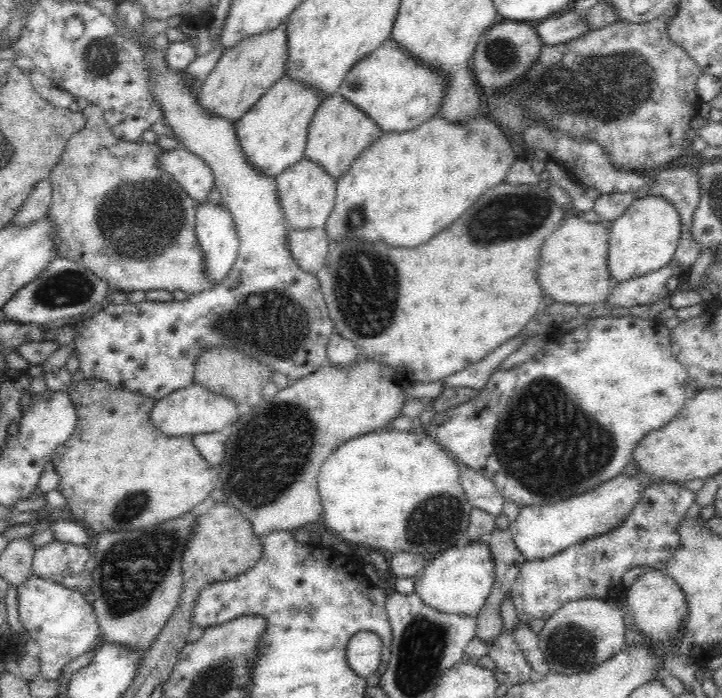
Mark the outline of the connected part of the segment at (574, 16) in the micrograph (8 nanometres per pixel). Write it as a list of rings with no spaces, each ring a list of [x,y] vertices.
[[[569,11],[560,18],[546,18],[534,24],[538,39],[543,45],[553,45],[568,42],[570,38],[582,36],[588,32],[584,13]]]

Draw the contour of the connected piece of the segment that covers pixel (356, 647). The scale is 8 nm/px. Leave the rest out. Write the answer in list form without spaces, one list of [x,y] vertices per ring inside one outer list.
[[[356,632],[346,646],[348,667],[356,675],[366,679],[371,674],[376,673],[378,664],[380,664],[380,652],[382,652],[382,643],[380,643],[380,637],[376,633]]]

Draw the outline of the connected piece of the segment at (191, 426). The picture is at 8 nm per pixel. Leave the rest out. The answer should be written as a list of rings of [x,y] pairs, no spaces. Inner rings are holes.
[[[192,382],[164,398],[154,399],[154,406],[148,410],[148,419],[166,436],[191,436],[225,431],[228,425],[236,422],[242,411],[244,408],[236,406],[236,403],[228,397],[218,395],[204,386]]]

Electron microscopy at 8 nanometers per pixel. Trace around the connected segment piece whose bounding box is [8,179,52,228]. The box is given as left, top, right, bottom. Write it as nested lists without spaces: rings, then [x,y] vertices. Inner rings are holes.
[[[48,179],[41,180],[28,195],[28,198],[20,205],[15,216],[11,218],[8,228],[18,226],[30,226],[40,222],[46,216],[48,206],[52,200],[52,187]]]

